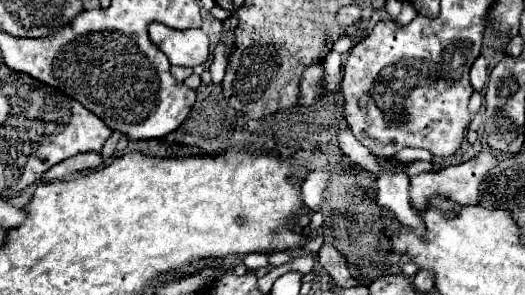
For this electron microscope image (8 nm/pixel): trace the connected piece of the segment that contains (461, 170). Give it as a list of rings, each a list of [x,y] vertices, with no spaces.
[[[484,148],[476,158],[458,164],[458,166],[446,166],[440,172],[424,172],[424,174],[416,174],[410,176],[410,204],[416,210],[426,210],[428,208],[428,200],[432,200],[434,196],[444,196],[448,200],[452,200],[454,208],[464,208],[470,204],[476,204],[476,196],[480,196],[480,180],[484,180],[484,176],[488,176],[488,172],[498,164],[496,152],[492,152],[492,148]]]

